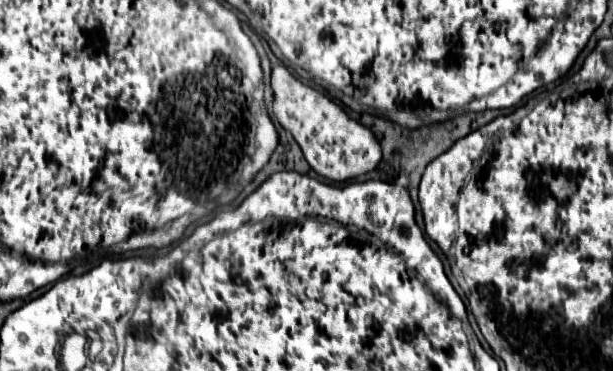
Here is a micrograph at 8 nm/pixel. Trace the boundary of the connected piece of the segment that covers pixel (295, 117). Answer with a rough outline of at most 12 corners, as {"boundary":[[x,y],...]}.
{"boundary":[[273,67],[271,109],[321,177],[381,161],[375,135]]}

